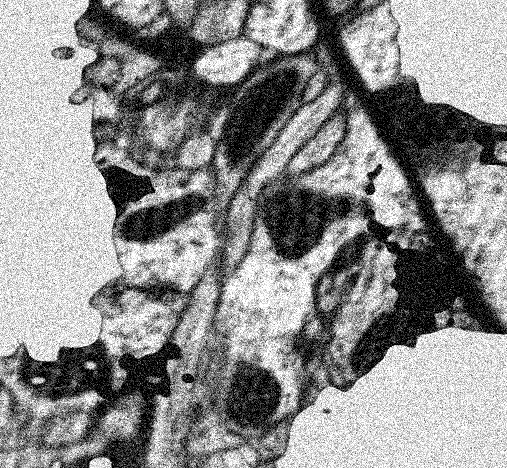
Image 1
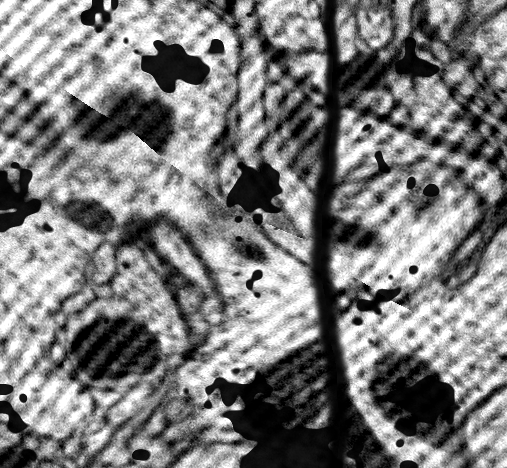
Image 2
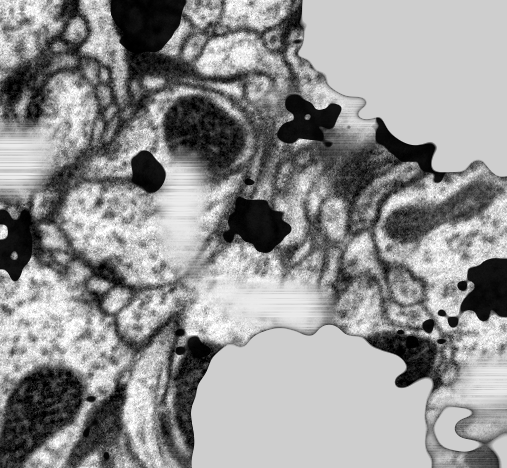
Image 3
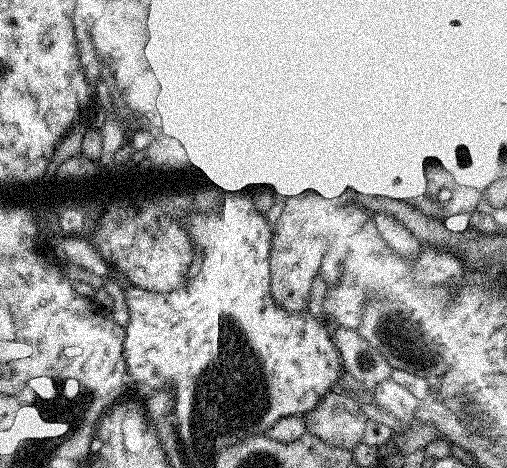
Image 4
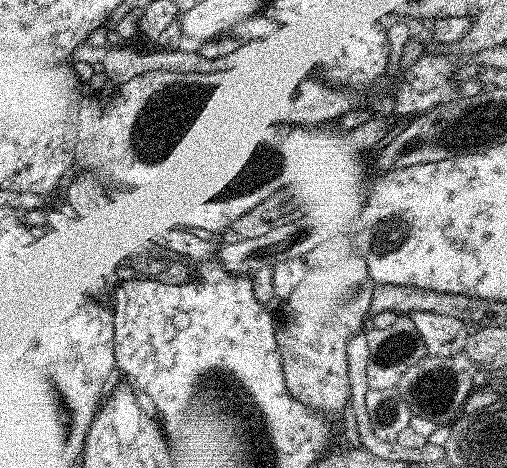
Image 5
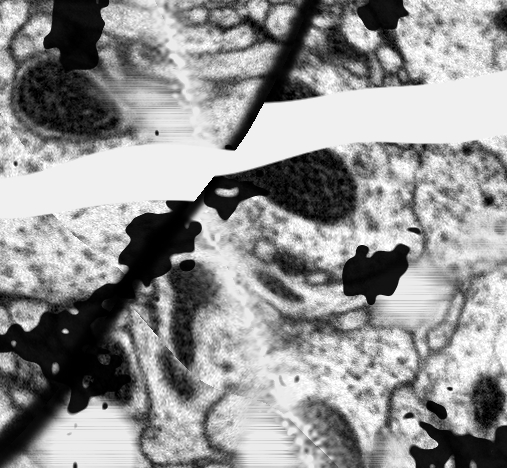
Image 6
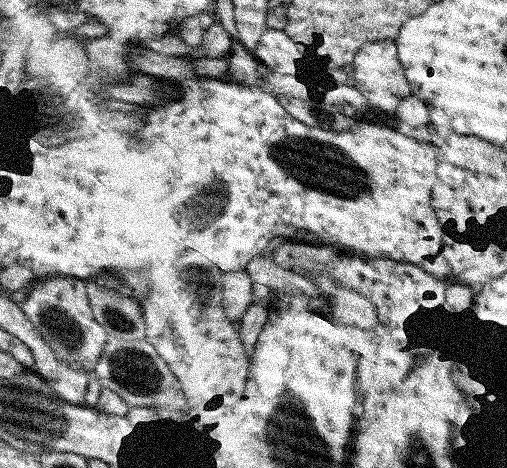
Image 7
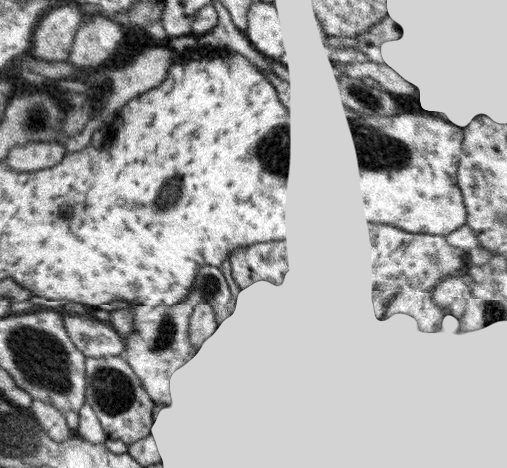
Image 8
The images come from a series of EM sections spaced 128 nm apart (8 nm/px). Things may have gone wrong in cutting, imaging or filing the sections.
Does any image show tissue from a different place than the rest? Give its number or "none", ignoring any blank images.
none

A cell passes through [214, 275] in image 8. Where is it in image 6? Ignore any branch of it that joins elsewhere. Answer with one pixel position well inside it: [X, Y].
[210, 361]

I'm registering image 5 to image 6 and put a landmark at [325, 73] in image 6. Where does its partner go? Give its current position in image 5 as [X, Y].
[152, 77]

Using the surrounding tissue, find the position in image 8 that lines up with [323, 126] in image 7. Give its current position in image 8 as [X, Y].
[349, 99]

